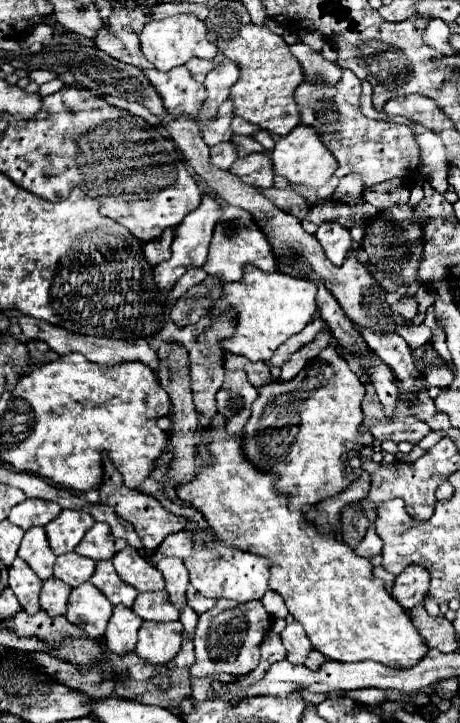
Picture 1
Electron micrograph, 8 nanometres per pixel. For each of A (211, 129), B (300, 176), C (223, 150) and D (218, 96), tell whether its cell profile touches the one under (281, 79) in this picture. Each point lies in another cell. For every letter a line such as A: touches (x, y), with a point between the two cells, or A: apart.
A: touches (232, 106)
B: touches (291, 130)
C: apart
D: touches (238, 73)

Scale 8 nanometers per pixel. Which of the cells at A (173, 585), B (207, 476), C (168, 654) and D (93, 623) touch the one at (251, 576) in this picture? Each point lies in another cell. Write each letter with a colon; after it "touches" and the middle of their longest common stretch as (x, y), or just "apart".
A: touches (187, 571)
B: touches (249, 553)
C: apart
D: apart

